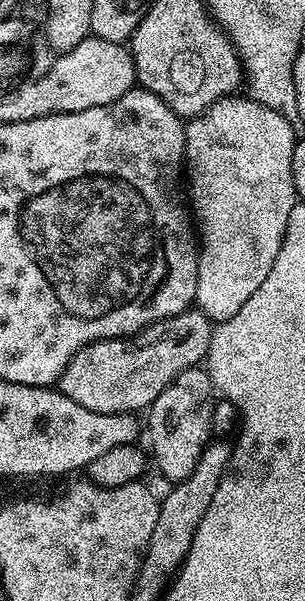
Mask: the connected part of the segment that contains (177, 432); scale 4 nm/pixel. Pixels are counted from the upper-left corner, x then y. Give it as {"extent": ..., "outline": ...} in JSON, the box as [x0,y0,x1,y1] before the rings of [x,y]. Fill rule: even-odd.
{"extent":[145,368,215,483],"outline":[[[206,368],[186,369],[177,375],[177,379],[173,379],[173,383],[169,383],[169,387],[165,387],[165,391],[161,391],[161,395],[157,395],[151,408],[146,410],[145,429],[151,432],[149,453],[154,468],[155,465],[159,468],[160,475],[167,483],[186,479],[193,471],[201,451],[212,440],[211,412],[215,409],[215,401],[211,393],[213,386]]]}

